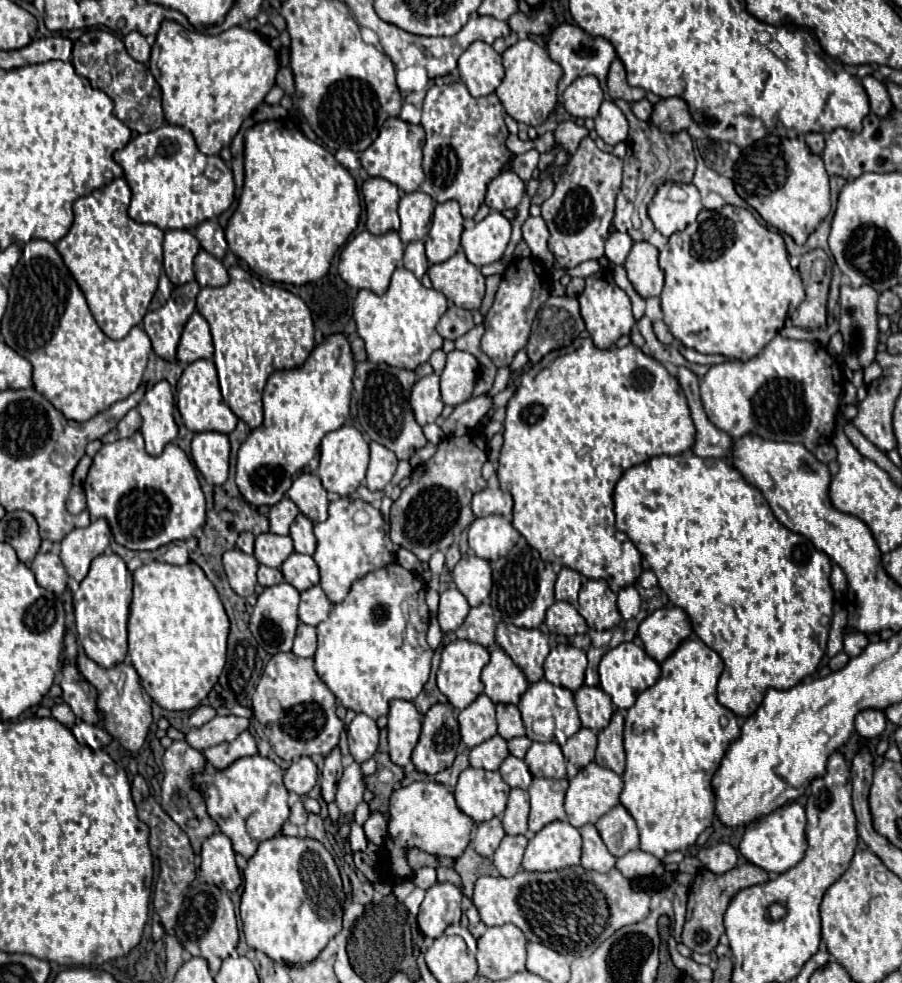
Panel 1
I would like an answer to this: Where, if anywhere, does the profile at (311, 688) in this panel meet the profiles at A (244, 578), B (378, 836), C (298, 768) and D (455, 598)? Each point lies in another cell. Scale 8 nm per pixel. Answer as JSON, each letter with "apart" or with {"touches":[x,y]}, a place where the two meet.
{"A":"apart","B":"apart","C":{"touches":[302,755]},"D":"apart"}

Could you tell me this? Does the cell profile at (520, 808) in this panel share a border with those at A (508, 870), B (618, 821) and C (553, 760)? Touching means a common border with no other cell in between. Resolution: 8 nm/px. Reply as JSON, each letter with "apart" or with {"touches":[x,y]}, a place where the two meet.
{"A":{"touches":[516,834]},"B":"apart","C":"apart"}

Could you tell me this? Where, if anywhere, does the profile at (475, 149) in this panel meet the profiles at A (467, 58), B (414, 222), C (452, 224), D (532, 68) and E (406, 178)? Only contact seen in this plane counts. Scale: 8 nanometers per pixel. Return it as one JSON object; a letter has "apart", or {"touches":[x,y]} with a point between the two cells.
{"A":{"touches":[473,95]},"B":{"touches":[428,195]},"C":{"touches":[458,205]},"D":{"touches":[500,102]},"E":{"touches":[422,155]}}

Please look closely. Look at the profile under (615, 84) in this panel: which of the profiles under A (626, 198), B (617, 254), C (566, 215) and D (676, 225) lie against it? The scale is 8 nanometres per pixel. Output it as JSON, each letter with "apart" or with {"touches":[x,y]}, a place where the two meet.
{"A":{"touches":[623,99]},"B":"apart","C":"apart","D":"apart"}

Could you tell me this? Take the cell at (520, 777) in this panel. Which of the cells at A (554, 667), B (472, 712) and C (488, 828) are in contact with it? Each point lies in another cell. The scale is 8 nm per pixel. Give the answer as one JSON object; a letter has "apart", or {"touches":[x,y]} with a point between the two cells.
{"A":"apart","B":"apart","C":"apart"}

